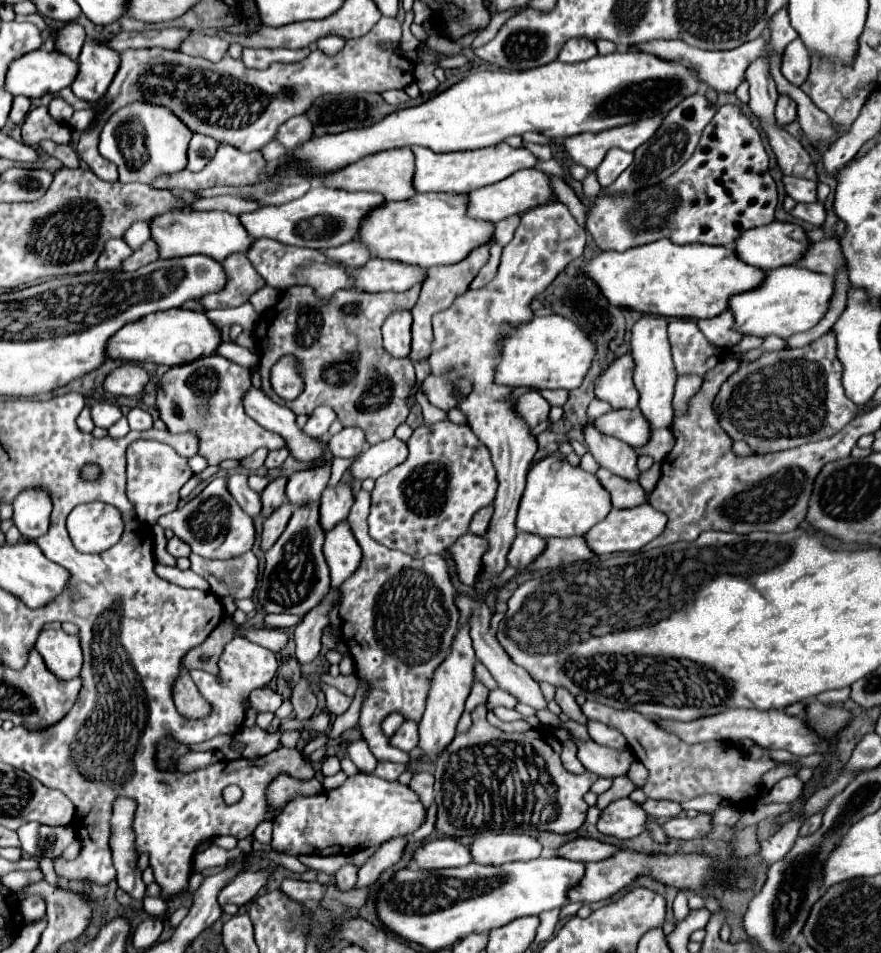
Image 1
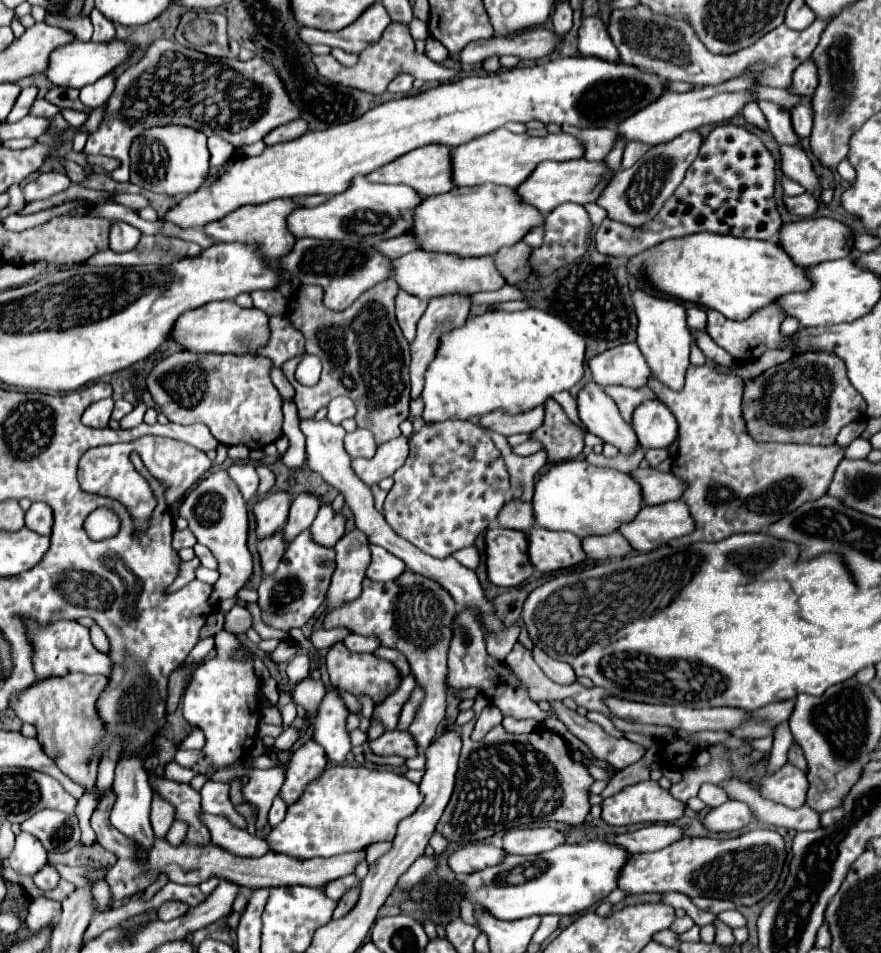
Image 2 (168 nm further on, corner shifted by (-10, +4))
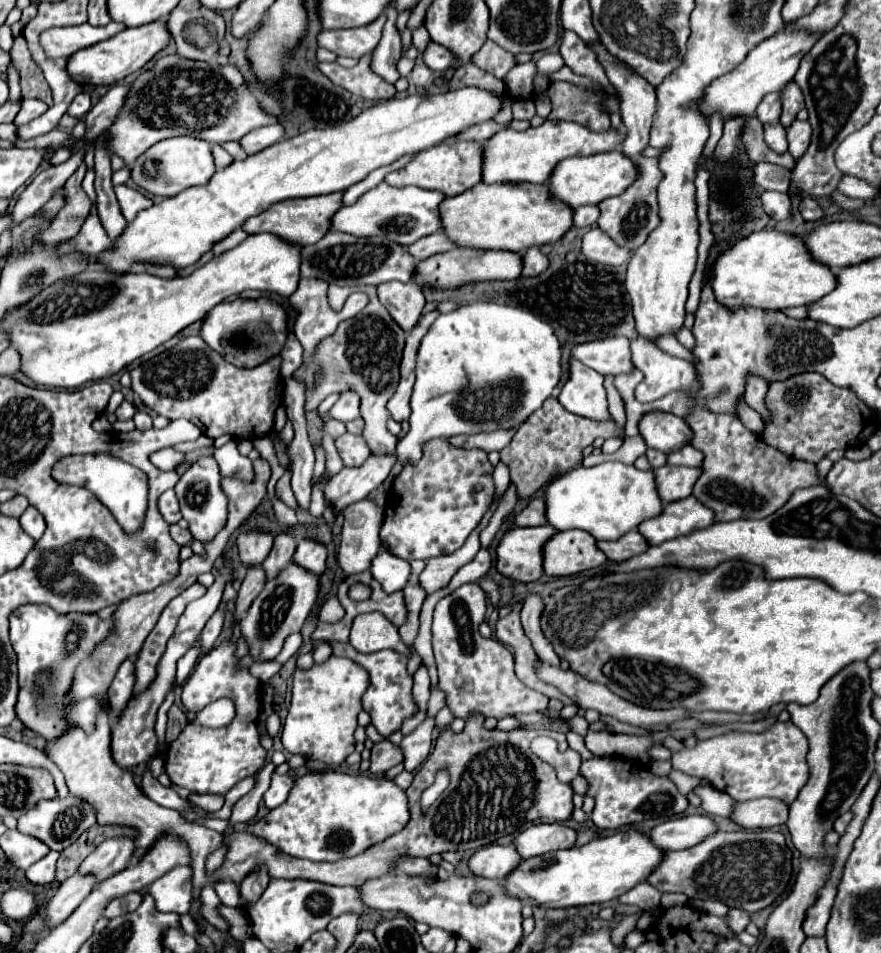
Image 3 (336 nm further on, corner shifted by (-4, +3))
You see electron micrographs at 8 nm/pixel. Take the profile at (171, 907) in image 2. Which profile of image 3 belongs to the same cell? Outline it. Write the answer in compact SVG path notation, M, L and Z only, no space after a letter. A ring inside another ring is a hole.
M176 866L162 878L154 880L150 884L150 896L156 900L156 910L176 914L190 912L192 900L190 878L192 878L190 866Z

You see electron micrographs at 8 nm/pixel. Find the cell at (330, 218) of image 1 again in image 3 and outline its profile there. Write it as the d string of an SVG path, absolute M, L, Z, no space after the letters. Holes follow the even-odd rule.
M380 182L376 188L362 194L356 204L342 206L336 214L330 218L330 228L336 232L348 232L358 238L370 238L370 236L382 236L390 238L392 242L398 242L402 246L408 246L416 242L422 236L434 234L440 230L438 220L438 204L442 202L442 192L430 192L414 186L406 188L392 188L386 182Z

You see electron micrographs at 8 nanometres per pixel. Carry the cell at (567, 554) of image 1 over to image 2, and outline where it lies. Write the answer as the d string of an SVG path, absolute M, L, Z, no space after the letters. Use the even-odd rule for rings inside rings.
M610 533L610 535L600 535L600 537L588 537L582 541L584 551L590 559L604 561L604 559L614 559L614 557L626 557L634 549L622 537L620 533Z

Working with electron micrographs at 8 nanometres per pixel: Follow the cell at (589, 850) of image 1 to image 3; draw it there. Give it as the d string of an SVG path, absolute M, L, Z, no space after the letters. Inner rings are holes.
M684 816L654 826L648 836L662 850L684 850L714 832L716 824L708 816Z

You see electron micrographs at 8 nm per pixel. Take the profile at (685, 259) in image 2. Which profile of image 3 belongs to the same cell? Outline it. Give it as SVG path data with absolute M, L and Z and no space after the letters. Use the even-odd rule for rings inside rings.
M762 230L738 238L724 248L710 266L716 302L730 312L738 308L786 310L790 306L808 306L826 296L836 286L836 276L828 266L814 262L804 240L776 230Z

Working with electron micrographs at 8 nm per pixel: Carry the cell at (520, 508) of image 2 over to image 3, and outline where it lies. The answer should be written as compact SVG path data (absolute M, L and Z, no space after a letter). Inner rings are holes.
M532 498L524 510L520 510L514 516L516 526L542 526L546 524L544 518L544 500L542 498Z

